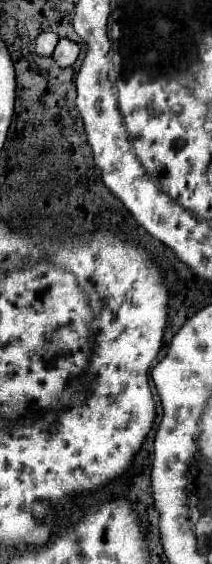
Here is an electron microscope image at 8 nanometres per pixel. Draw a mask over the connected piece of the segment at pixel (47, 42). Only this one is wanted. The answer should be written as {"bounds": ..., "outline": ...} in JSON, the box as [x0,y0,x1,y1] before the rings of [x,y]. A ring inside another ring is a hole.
{"bounds":[36,33,58,57],"outline":[[[40,33],[36,39],[36,53],[42,57],[50,57],[54,53],[56,43],[58,43],[56,33]]]}

